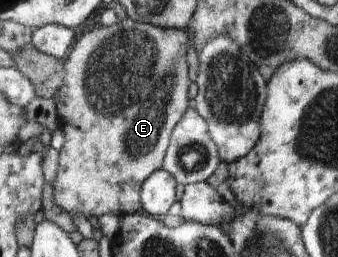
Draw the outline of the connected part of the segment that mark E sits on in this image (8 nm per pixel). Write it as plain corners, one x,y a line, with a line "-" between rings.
128,17
123,21
118,20
118,23
114,25
94,28
79,36
64,62
64,65
67,66
67,79
63,81
62,87
53,97
57,117
65,137
65,142
59,149
56,180
52,183
54,203
60,209
64,209
70,215
80,214
87,218
90,215
99,218
105,214
123,216
142,209
142,185
146,183
148,177
163,167
163,159
170,143
171,133
174,131
175,125
183,119
186,109
188,109
188,103
190,103
190,99
188,99
190,79
188,79
188,63
186,63
188,45
190,45
190,41
188,41
186,31
137,22

